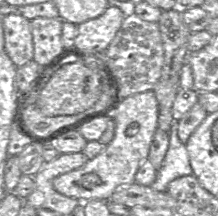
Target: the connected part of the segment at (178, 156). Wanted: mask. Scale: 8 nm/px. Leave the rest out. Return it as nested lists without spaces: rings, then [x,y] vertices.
[[[172,120],[169,139],[169,147],[162,166],[157,172],[156,180],[150,186],[162,192],[166,192],[168,184],[174,179],[193,174],[186,146],[178,137],[177,120]]]

